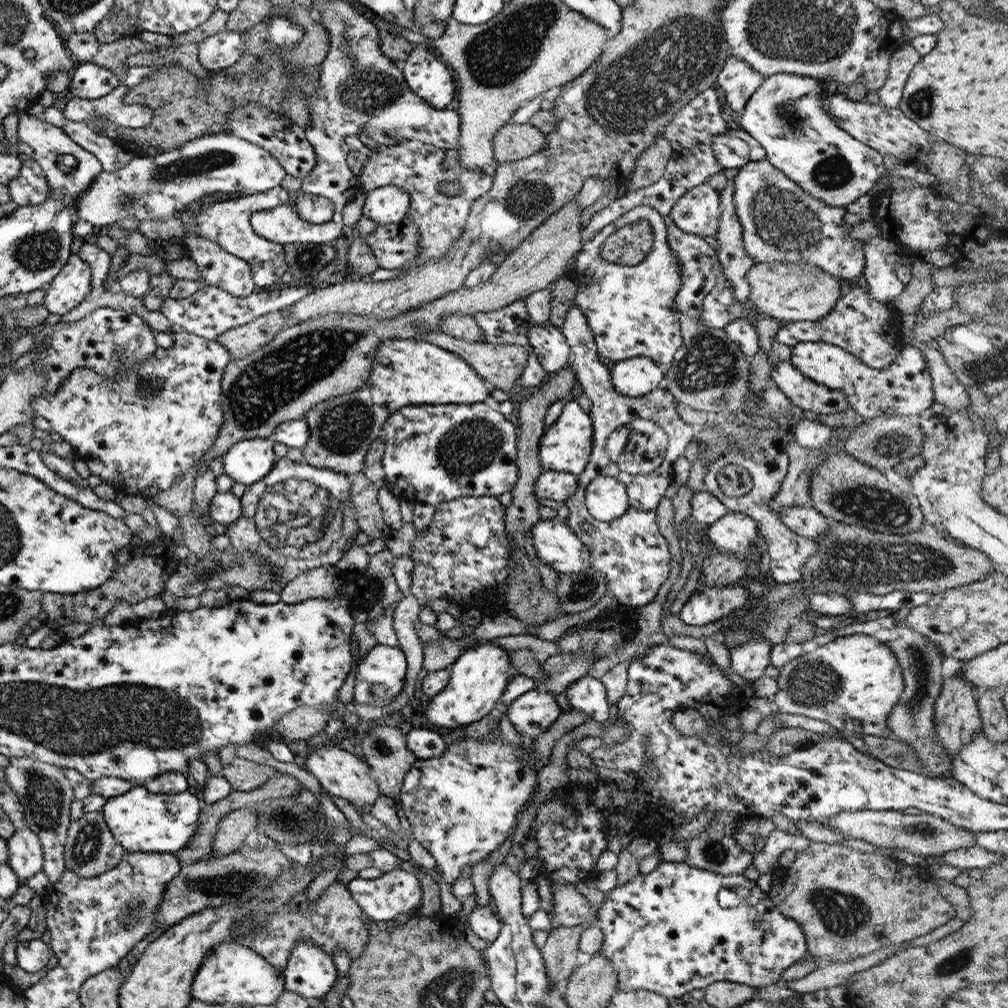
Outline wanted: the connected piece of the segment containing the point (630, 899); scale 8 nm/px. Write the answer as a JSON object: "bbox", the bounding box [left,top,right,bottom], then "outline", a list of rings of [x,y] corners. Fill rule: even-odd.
{"bbox":[596,862,810,998],"outline":[[[662,862],[648,874],[639,873],[630,881],[616,885],[608,893],[605,893],[605,901],[599,910],[599,918],[596,926],[602,930],[604,934],[604,942],[599,948],[598,953],[602,953],[608,957],[608,960],[617,970],[617,991],[629,991],[646,989],[658,994],[667,996],[667,998],[678,998],[684,996],[686,992],[696,990],[696,988],[705,989],[708,985],[718,981],[730,981],[742,985],[752,986],[755,990],[761,986],[770,986],[781,981],[782,973],[790,968],[795,962],[802,960],[806,955],[810,955],[807,950],[806,937],[802,933],[799,924],[788,916],[784,916],[779,912],[778,908],[768,894],[764,893],[756,880],[748,879],[743,874],[729,874],[724,876],[717,872],[694,868],[685,862]]]}

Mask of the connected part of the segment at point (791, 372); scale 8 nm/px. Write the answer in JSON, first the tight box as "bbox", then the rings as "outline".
{"bbox":[771,363,849,414],"outline":[[[792,363],[772,364],[771,378],[792,404],[818,414],[834,414],[849,408],[849,400],[842,390],[829,389],[804,376]]]}

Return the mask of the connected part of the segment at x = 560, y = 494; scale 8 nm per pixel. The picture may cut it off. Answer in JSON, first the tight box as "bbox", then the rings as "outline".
{"bbox":[536,471,579,503],"outline":[[[544,471],[536,481],[536,496],[564,503],[574,494],[578,477],[579,475],[570,472]]]}

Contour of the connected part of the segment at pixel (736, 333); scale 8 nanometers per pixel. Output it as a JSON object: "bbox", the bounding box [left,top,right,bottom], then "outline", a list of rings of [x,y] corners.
{"bbox":[725,299,760,358],"outline":[[[750,299],[740,304],[746,310],[746,315],[728,324],[725,328],[725,333],[730,342],[739,346],[740,350],[748,358],[751,358],[759,350],[756,324],[757,316],[760,314],[752,306]]]}

